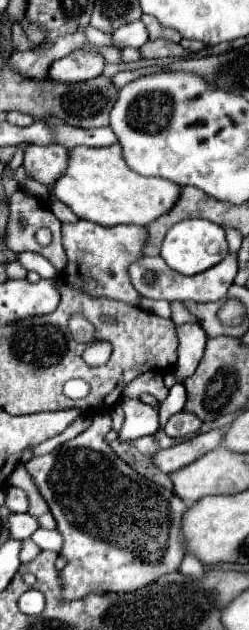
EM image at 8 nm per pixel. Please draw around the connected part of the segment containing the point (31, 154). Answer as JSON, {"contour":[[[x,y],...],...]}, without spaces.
{"contour":[[[27,146],[23,166],[27,172],[51,188],[67,170],[69,152],[63,146]]]}

